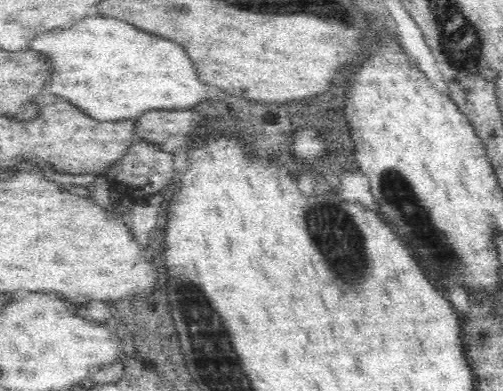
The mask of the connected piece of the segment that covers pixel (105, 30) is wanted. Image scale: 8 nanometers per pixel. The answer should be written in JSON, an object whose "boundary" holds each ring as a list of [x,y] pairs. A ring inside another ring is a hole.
{"boundary":[[[87,16],[69,28],[35,36],[27,50],[39,52],[51,66],[43,92],[61,96],[98,121],[134,119],[151,109],[190,110],[201,98],[205,102],[220,94],[197,80],[180,44],[149,35],[123,20]]]}

